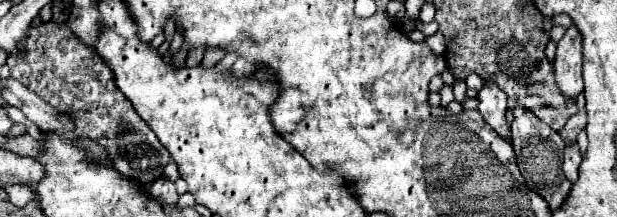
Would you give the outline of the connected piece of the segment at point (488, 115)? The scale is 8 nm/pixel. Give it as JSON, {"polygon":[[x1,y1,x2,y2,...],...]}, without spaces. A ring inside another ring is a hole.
{"polygon":[[484,83,484,89,478,93,480,115,484,121,506,141,510,141,510,123,506,121,506,95,500,89,494,89,494,83]]}

